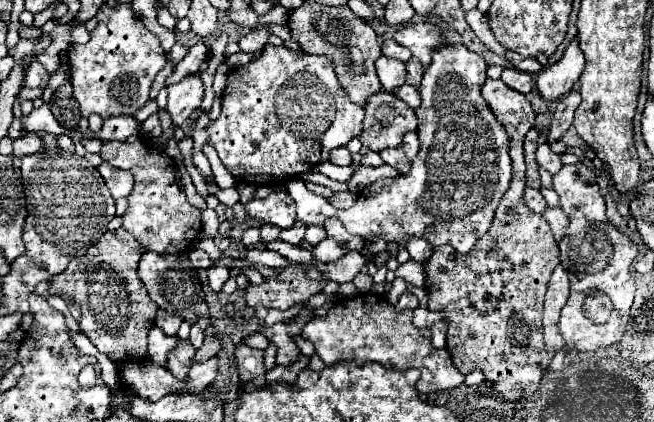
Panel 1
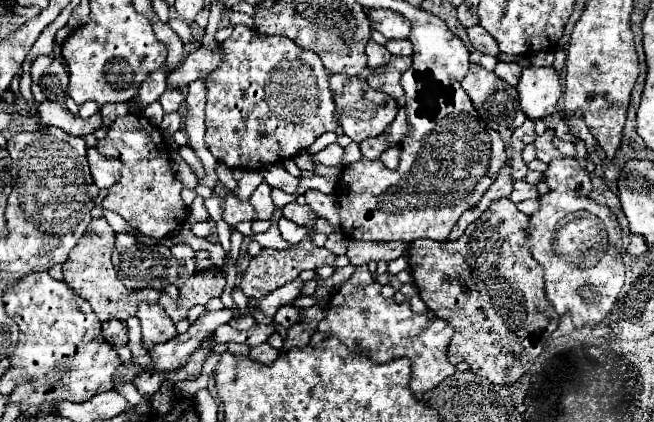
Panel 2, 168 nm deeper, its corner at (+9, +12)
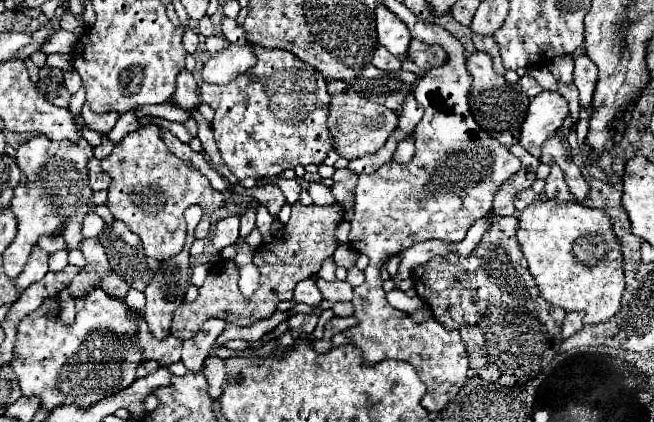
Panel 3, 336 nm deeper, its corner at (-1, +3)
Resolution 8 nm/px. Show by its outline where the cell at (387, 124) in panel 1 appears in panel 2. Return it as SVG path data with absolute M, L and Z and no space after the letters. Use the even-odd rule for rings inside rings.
M332 74L330 76L330 88L336 100L336 118L340 126L344 128L346 136L350 136L354 142L362 142L370 136L378 136L386 130L386 126L394 120L398 112L398 102L390 96L384 96L384 92L374 92L374 88L368 88L368 82L344 74Z

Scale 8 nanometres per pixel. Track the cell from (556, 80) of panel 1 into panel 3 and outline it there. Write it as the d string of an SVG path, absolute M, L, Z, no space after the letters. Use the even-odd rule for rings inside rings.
M544 91L530 101L526 121L520 129L520 145L528 149L534 157L540 157L541 146L549 138L556 135L562 127L562 121L568 113L568 103L562 99L560 93Z

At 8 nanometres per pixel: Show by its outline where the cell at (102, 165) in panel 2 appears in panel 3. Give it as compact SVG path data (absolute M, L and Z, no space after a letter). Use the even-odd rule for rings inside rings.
M92 157L92 159L88 161L88 185L90 185L90 189L94 189L94 191L108 189L108 185L110 185L110 177L102 171L100 161L98 161L96 157Z

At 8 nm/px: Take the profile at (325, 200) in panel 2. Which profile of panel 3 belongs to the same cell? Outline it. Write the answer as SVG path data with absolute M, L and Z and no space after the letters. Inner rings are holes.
M310 183L308 193L310 193L310 197L312 197L312 201L314 201L316 205L334 205L334 203L336 203L330 187L326 187L326 185L322 185L322 183Z

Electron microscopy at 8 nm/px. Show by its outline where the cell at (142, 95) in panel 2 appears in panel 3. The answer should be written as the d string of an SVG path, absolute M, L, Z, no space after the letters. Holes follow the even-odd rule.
M132 111L122 113L120 119L118 119L118 123L114 125L114 129L108 133L108 141L116 145L118 141L122 141L122 137L124 137L126 133L132 133L134 129L138 129L138 119L132 117Z

